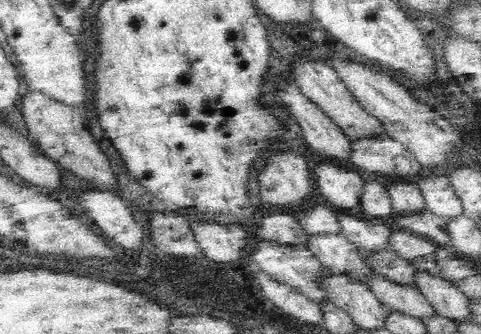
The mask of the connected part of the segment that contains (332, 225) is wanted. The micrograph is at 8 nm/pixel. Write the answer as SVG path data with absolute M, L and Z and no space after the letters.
M316 204L310 211L294 213L294 216L310 237L343 236L342 220L335 209L330 210L330 208Z

